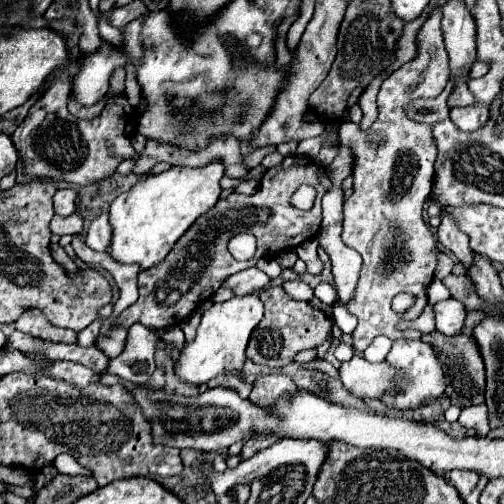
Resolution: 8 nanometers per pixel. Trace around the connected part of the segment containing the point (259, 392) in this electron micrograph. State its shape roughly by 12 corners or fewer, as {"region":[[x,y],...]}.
{"region":[[262,374],[250,402],[268,412],[284,394],[296,394],[292,378]]}

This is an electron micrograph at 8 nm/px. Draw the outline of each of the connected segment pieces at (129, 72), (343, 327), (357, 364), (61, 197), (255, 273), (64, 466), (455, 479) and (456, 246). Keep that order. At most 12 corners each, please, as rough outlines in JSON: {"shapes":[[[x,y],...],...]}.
{"shapes":[[[126,64],[126,98],[136,108],[140,86],[136,68]],[[331,305],[335,322],[342,333],[351,335],[357,318],[345,305]],[[354,354],[340,364],[340,380],[356,398],[398,390],[388,362]],[[58,190],[53,208],[58,216],[70,216],[76,208],[76,192]],[[258,268],[230,276],[236,296],[264,290],[270,278]],[[58,456],[54,466],[62,474],[90,476],[92,472],[72,456]],[[452,470],[450,484],[466,498],[478,482],[472,470]],[[442,214],[436,232],[440,244],[450,250],[468,270],[474,252],[468,236]]]}

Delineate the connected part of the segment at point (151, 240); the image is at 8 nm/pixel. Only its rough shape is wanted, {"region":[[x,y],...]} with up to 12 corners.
{"region":[[222,164],[172,166],[110,204],[110,256],[148,270],[218,202]]}

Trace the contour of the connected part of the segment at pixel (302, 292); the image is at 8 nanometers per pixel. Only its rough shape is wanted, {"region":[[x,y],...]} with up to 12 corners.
{"region":[[300,280],[282,286],[296,300],[310,300],[312,288]]}

